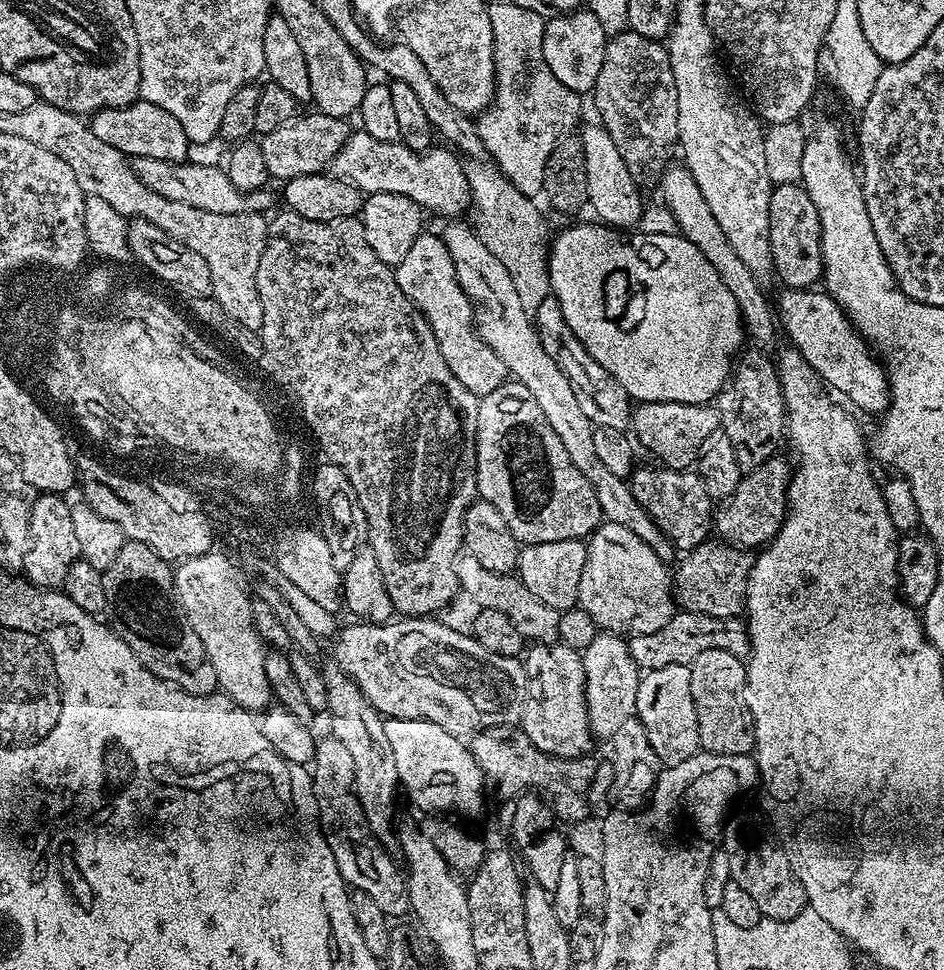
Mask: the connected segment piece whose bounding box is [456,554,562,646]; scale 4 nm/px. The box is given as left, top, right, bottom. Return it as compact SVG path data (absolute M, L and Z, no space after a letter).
M472 554L459 557L456 573L459 574L461 589L465 593L469 592L467 595L476 600L481 609L493 608L495 612L506 614L506 618L514 622L514 628L524 636L525 641L537 640L543 646L557 643L556 636L561 635L561 613L546 606L546 602L534 598L534 594L530 594L530 590L526 590L524 583L515 575L499 576L496 572L486 570L486 566L482 566L482 562L478 562Z

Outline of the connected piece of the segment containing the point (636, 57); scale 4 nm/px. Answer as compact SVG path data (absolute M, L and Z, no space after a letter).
M631 30L613 35L596 79L595 96L604 111L603 123L633 177L659 181L673 163L672 151L677 151L680 142L678 86L674 86L667 47Z

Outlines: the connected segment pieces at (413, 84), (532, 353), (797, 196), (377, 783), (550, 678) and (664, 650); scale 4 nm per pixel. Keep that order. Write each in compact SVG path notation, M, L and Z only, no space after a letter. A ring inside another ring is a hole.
M396 42L392 46L386 46L390 44L378 44L375 48L374 54L363 55L363 61L365 65L377 68L388 74L390 78L406 82L408 86L414 90L414 94L417 95L419 102L422 105L422 110L426 113L426 118L430 119L433 129L446 139L449 145L452 145L461 155L464 155L469 161L470 159L476 162L488 162L490 153L487 149L487 144L483 140L483 137L477 132L474 132L475 124L473 119L469 116L465 116L454 106L450 105L450 102L446 101L445 96L436 87L433 79L430 78L426 72L426 68L422 66L421 60L408 46L403 42Z
M456 222L447 223L440 237L448 248L452 260L455 262L455 272L459 284L466 290L473 290L480 284L488 288L496 298L504 320L496 316L484 323L478 330L478 335L484 341L485 347L496 354L497 358L516 376L519 383L535 390L536 401L543 406L543 413L559 434L566 452L571 454L571 461L578 466L578 470L590 470L588 466L598 466L597 455L593 446L593 423L586 416L580 402L581 399L575 388L562 371L557 359L547 350L536 333L535 327L519 301L510 274L505 266L488 252L479 237L469 227L458 226ZM590 462L590 464L588 464ZM594 462L594 464L592 464Z
M799 183L778 184L773 187L768 206L768 245L775 275L780 275L788 290L808 290L821 279L820 219L810 202L807 187Z
M332 666L326 672L328 686L328 707L326 716L332 719L331 735L354 758L354 780L356 797L360 799L360 808L373 832L383 834L392 828L392 815L396 812L396 762L392 758L392 748L388 745L388 736L384 733L385 717L360 692L360 688L351 678L345 676L339 667Z
M569 646L560 647L549 647L548 657L540 664L540 732L533 731L531 737L540 751L576 762L591 750L594 741L587 690L590 681L584 672L581 653Z
M683 611L673 615L672 620L666 622L666 626L649 631L649 636L640 636L636 641L631 641L632 659L641 669L651 670L671 664L691 665L698 658L698 654L703 654L706 650L726 650L739 656L749 651L750 632L743 619Z

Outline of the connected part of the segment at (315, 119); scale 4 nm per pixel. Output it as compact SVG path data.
M313 111L311 115L301 115L291 124L281 128L279 132L272 132L259 141L262 154L266 158L269 177L277 176L281 182L284 182L294 176L318 176L336 159L344 143L348 141L349 121L324 116L318 111Z

